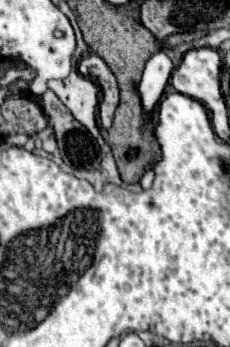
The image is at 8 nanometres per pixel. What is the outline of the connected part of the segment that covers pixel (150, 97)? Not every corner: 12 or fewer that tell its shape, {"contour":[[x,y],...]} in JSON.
{"contour":[[157,51],[139,83],[145,111],[155,111],[165,93],[173,63]]}

